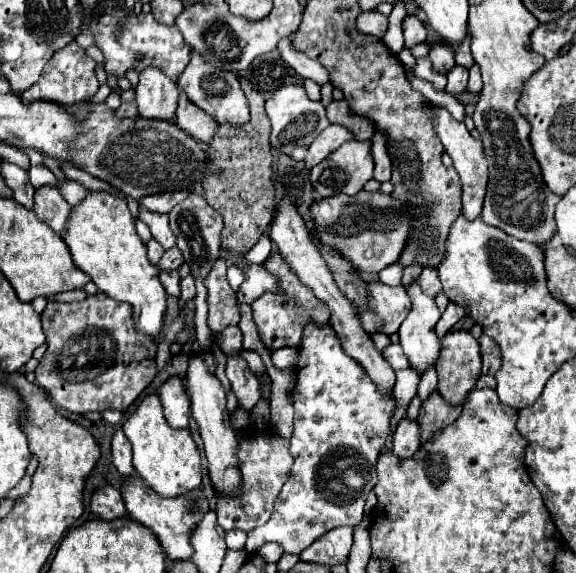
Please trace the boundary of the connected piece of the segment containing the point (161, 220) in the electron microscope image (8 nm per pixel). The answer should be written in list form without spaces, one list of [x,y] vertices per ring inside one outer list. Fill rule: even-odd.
[[[139,210],[139,218],[149,226],[153,238],[165,248],[173,248],[175,246],[175,236],[169,228],[169,216],[167,214],[153,214],[153,212],[147,212],[147,210]]]

